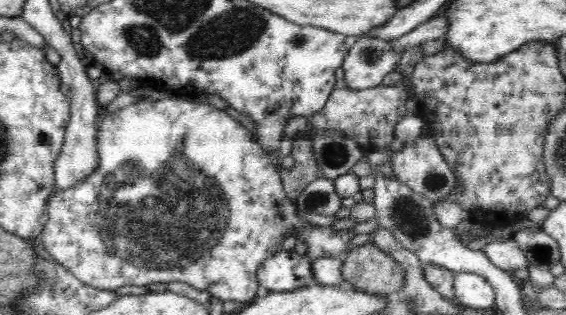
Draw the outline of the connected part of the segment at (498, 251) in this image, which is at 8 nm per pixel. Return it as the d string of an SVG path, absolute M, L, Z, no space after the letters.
M512 238L504 243L491 241L482 247L482 253L493 262L493 266L505 271L514 272L529 266L529 261Z

